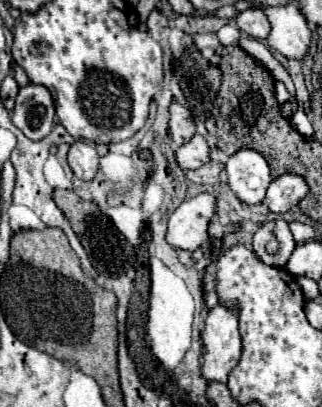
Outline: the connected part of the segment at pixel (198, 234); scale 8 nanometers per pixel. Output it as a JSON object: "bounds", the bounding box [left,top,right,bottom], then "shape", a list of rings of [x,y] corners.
{"bounds":[166,192,216,252],"shape":[[[202,192],[184,200],[168,222],[166,240],[178,250],[194,252],[208,238],[208,226],[216,214],[216,196]]]}

